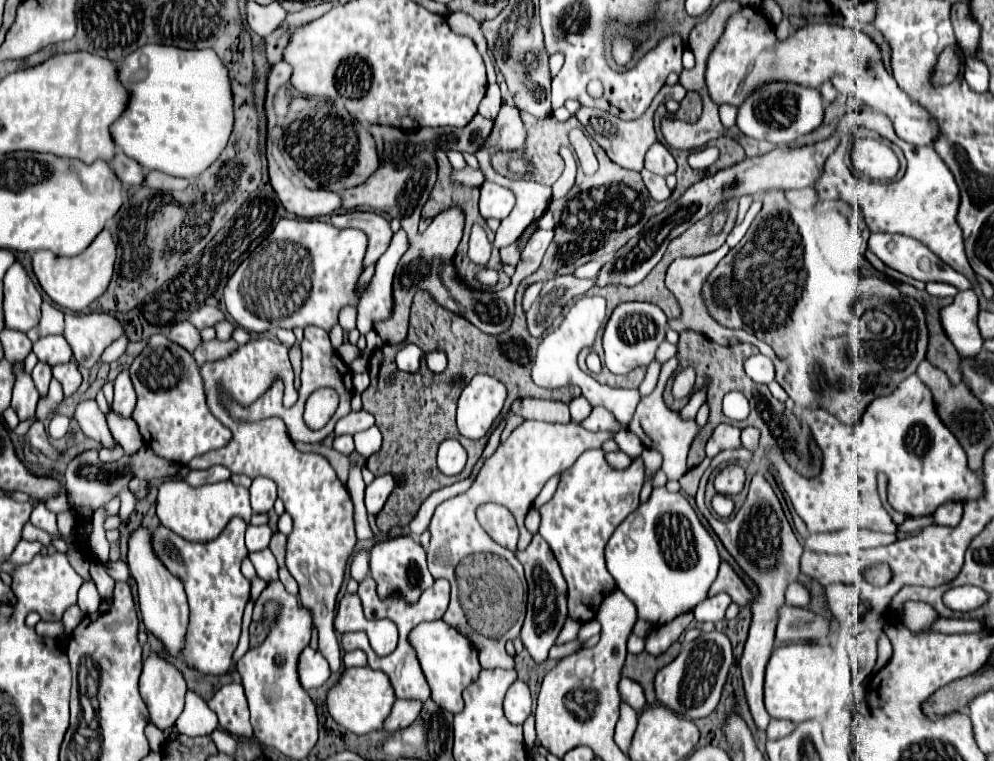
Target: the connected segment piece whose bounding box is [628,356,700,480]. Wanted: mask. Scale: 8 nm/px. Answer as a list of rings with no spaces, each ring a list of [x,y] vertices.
[[[676,356],[670,358],[668,362],[664,362],[654,392],[640,398],[640,404],[638,404],[638,408],[636,408],[636,414],[634,414],[634,418],[632,418],[630,426],[628,426],[628,430],[630,430],[632,434],[636,434],[636,436],[642,440],[642,444],[644,444],[646,448],[652,448],[652,442],[654,442],[654,450],[658,450],[658,452],[664,456],[662,470],[666,472],[668,480],[680,480],[680,476],[688,472],[686,458],[688,458],[688,452],[690,452],[690,446],[692,446],[694,438],[696,438],[698,432],[700,432],[700,426],[696,424],[694,418],[682,420],[682,418],[680,418],[680,412],[670,410],[670,408],[664,404],[664,400],[662,400],[664,384],[668,382],[668,378],[670,378],[676,370],[678,370],[678,358],[676,358]]]

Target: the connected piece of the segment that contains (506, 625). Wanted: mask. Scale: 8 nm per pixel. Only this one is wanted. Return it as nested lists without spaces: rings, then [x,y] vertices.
[[[518,426],[508,440],[500,442],[500,446],[496,448],[496,452],[484,460],[478,476],[474,478],[472,486],[458,494],[456,498],[450,498],[446,502],[442,502],[430,522],[430,532],[432,532],[432,540],[428,546],[428,568],[432,572],[434,578],[446,578],[452,586],[450,592],[450,606],[444,614],[444,622],[454,626],[458,632],[462,632],[472,644],[474,648],[478,648],[478,656],[480,656],[480,664],[482,666],[498,666],[498,668],[506,668],[506,670],[514,670],[514,658],[506,654],[506,642],[510,638],[516,638],[520,634],[522,622],[524,622],[524,614],[526,614],[526,578],[524,578],[524,568],[520,564],[520,560],[516,558],[516,554],[500,544],[496,544],[494,540],[490,540],[490,536],[486,534],[484,528],[480,528],[480,522],[476,518],[476,508],[486,504],[486,502],[496,502],[506,506],[518,522],[520,528],[520,538],[518,538],[518,550],[524,550],[530,540],[532,534],[526,530],[524,526],[524,518],[532,506],[532,502],[536,500],[536,496],[540,494],[540,490],[544,488],[544,484],[554,476],[560,474],[564,470],[568,470],[576,458],[590,450],[590,448],[602,448],[602,444],[606,440],[610,440],[614,436],[614,432],[596,432],[596,434],[588,434],[588,436],[566,436],[566,432],[552,432],[552,428],[548,426]]]

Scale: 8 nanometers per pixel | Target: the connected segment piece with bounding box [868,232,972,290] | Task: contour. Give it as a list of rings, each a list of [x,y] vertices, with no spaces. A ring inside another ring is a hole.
[[[878,232],[878,234],[870,234],[870,240],[868,240],[868,248],[890,268],[910,276],[910,278],[916,278],[916,280],[922,280],[922,282],[946,282],[946,284],[952,284],[956,286],[958,290],[966,290],[970,288],[972,284],[968,282],[968,278],[964,274],[960,274],[958,270],[954,270],[952,266],[948,266],[946,262],[942,262],[936,254],[932,254],[922,242],[910,238],[910,236],[902,236],[902,234],[888,234],[888,232]]]

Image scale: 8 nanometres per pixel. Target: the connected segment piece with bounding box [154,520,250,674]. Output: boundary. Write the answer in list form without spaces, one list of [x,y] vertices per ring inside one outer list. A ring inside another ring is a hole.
[[[230,520],[218,540],[196,544],[186,542],[172,530],[158,526],[154,530],[154,552],[162,564],[182,580],[190,606],[190,624],[186,632],[184,658],[190,666],[204,674],[226,674],[232,666],[232,652],[242,632],[244,608],[250,600],[250,580],[240,572],[242,560],[248,556],[244,546],[246,524]]]

